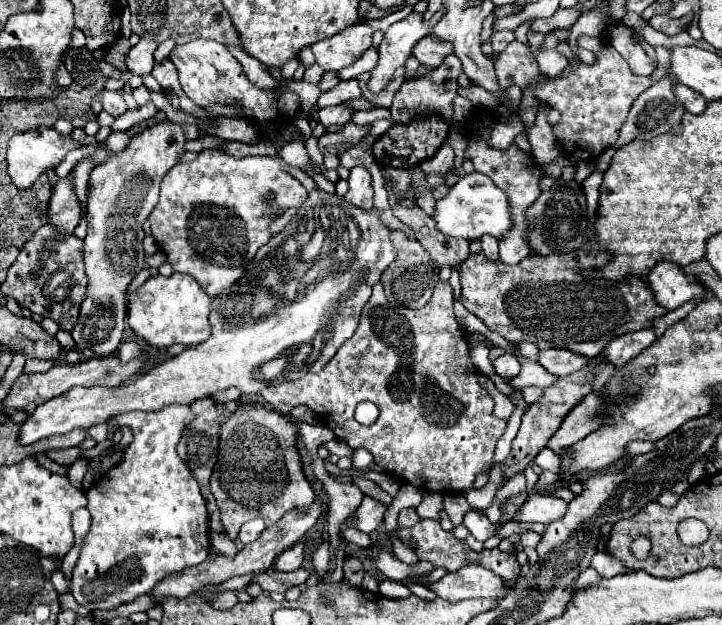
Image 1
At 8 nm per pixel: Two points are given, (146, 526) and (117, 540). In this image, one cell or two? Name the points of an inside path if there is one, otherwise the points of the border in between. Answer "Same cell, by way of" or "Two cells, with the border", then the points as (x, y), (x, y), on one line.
Same cell, by way of (131, 528)

